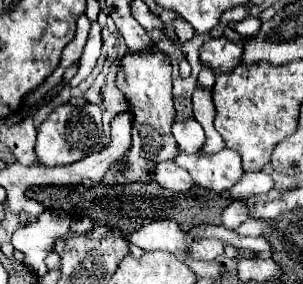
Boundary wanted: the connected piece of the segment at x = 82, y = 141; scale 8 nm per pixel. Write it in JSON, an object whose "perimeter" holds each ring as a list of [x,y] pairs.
{"perimeter":[[[86,102],[84,106],[62,104],[52,110],[46,120],[38,126],[38,140],[36,140],[36,158],[40,164],[46,166],[60,166],[72,164],[90,156],[92,152],[100,152],[100,140],[104,140],[102,130],[102,110],[96,104]]]}

